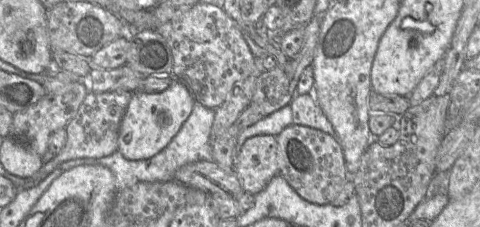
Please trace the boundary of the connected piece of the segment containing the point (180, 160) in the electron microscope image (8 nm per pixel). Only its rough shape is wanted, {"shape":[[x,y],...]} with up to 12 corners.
{"shape":[[195,102],[161,152],[129,160],[117,150],[75,164],[101,165],[117,191],[175,180],[180,167],[213,160],[215,109]]}

